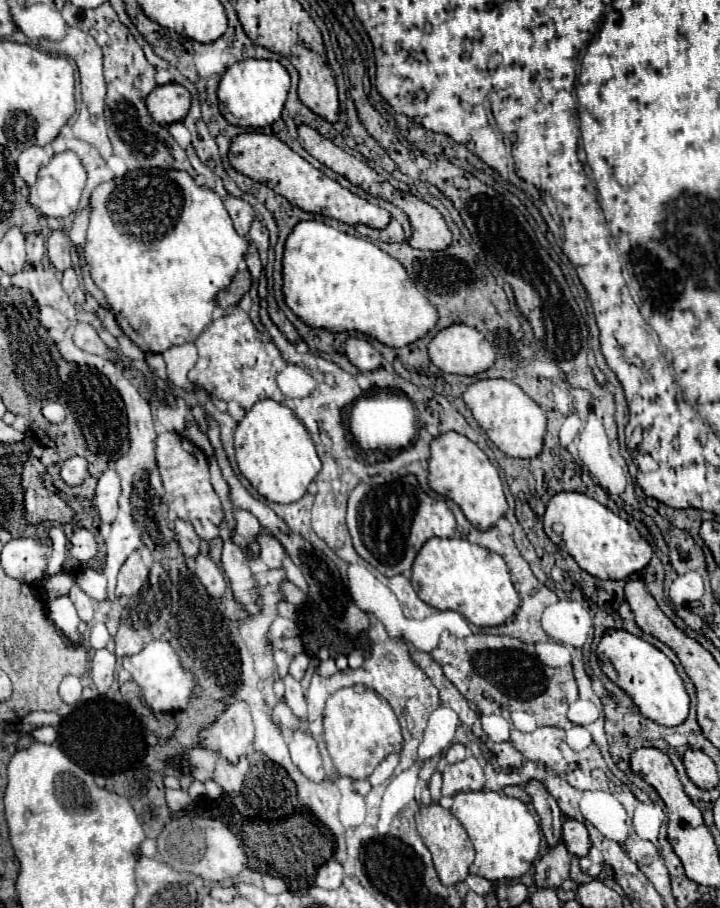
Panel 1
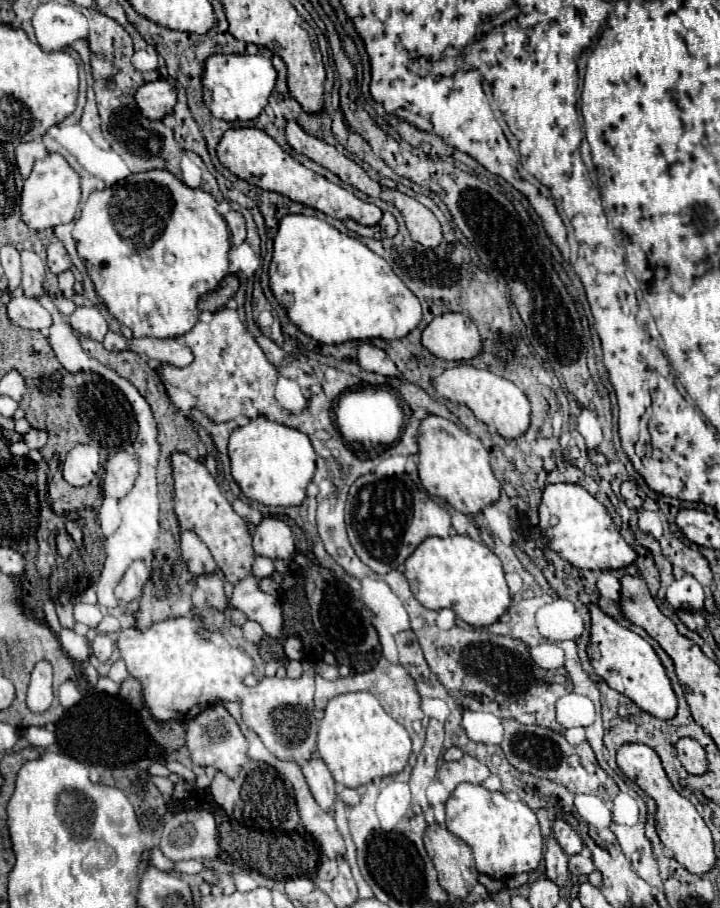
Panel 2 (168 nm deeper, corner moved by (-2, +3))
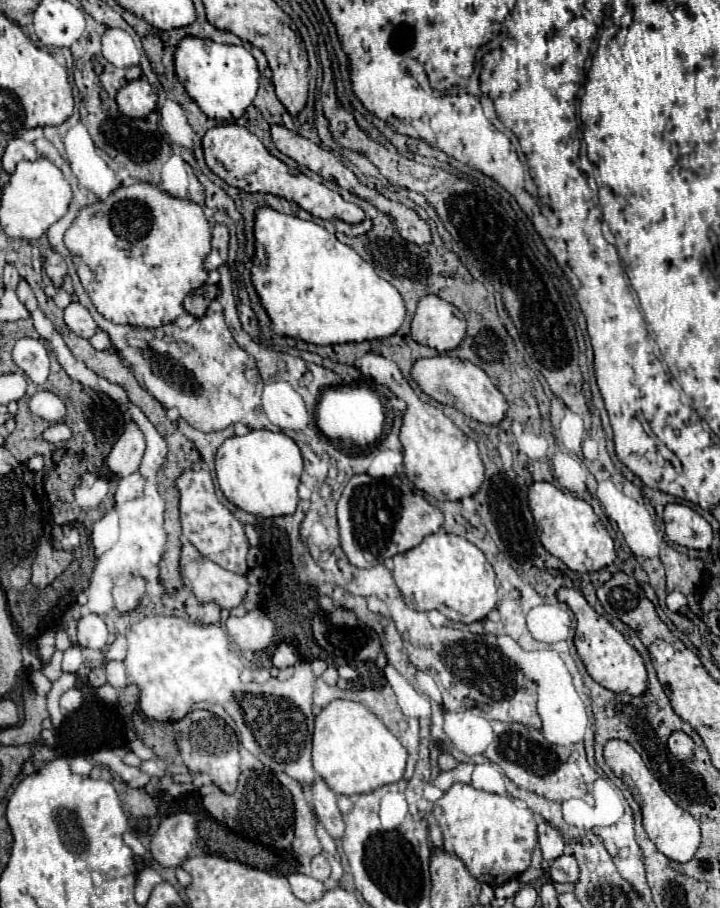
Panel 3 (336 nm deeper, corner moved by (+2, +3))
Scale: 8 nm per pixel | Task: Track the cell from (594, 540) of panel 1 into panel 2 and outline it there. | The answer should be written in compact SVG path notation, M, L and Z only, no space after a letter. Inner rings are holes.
M577 484L547 486L539 506L539 518L539 526L549 538L551 550L581 570L619 570L637 560L637 552L625 542L607 508ZM553 514L559 518L557 526L549 524Z

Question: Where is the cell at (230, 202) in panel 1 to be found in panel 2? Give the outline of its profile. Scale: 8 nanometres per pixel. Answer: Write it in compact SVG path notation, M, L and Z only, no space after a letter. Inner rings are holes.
M229 210L225 214L225 222L227 222L229 230L231 230L231 242L233 242L233 246L239 246L245 240L245 218L239 212Z

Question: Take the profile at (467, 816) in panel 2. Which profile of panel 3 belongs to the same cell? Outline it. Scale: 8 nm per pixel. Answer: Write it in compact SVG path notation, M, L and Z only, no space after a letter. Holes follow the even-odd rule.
M453 784L433 804L433 816L443 832L445 850L463 860L471 876L489 886L501 886L531 864L531 854L537 844L537 826L531 808L519 800L477 790L471 784Z

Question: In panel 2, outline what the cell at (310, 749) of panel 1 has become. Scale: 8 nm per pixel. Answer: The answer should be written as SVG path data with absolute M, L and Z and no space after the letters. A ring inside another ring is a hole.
M313 756L311 760L305 760L301 764L301 770L303 770L307 784L311 788L311 794L315 796L319 806L325 810L331 810L333 802L337 798L337 784L335 784L327 764L323 764L323 760L319 756Z

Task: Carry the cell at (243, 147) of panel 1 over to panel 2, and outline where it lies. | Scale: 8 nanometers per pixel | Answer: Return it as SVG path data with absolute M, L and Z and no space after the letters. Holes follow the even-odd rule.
M233 128L227 130L217 146L217 156L221 160L221 164L225 168L229 168L235 176L243 178L249 184L255 184L263 190L271 190L271 192L279 192L287 198L291 198L293 202L299 202L303 206L315 208L331 218L339 218L339 220L347 220L353 218L355 222L363 224L363 226L375 226L383 212L379 206L371 204L371 202L363 202L357 196L353 196L353 192L341 188L335 182L329 182L325 176L315 174L313 170L305 168L303 164L299 164L293 156L289 156L269 134L265 134L263 130L257 128Z

